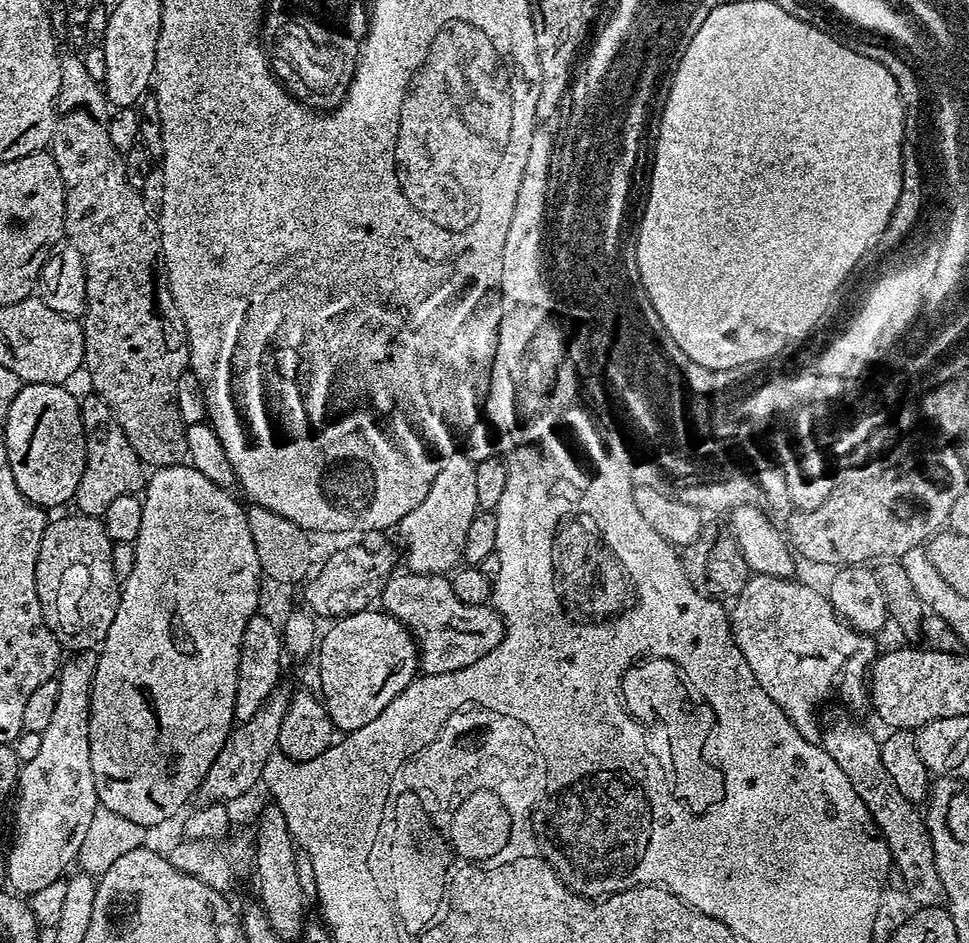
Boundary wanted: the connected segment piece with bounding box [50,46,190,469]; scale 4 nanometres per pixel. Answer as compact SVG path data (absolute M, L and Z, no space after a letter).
M72 46L60 48L60 93L56 99L56 107L59 116L56 122L56 130L52 134L50 151L52 157L60 167L62 182L64 183L64 235L67 243L73 244L82 254L84 259L84 269L86 270L86 294L88 295L88 307L84 309L82 323L84 325L84 362L86 373L92 379L91 391L102 397L111 406L112 412L118 418L126 438L130 438L130 446L140 455L140 459L145 465L153 469L183 464L188 460L187 452L187 430L182 422L182 414L178 414L178 402L176 401L176 391L178 390L178 378L182 378L184 372L189 371L188 362L188 335L182 314L174 302L174 298L168 289L168 272L164 268L164 251L162 250L162 234L160 233L159 219L154 215L153 209L148 208L146 201L141 196L141 189L135 188L126 178L126 166L124 156L110 142L108 133L108 117L110 115L110 105L108 97L99 79L90 76L86 70L86 62L83 55Z

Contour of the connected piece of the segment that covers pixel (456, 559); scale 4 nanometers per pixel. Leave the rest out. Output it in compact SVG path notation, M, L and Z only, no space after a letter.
M456 451L450 458L446 458L446 462L442 466L442 470L438 470L438 478L434 478L434 486L430 486L430 494L426 494L426 498L422 498L422 502L418 502L418 506L414 506L414 510L410 510L410 514L406 514L406 518L402 518L398 525L398 533L404 539L404 560L408 563L406 566L408 572L416 572L420 576L442 576L451 573L463 561L464 547L466 546L466 533L470 527L470 522L474 522L478 511L478 493L476 480L474 479L475 464L470 462L470 458L466 458L463 451Z

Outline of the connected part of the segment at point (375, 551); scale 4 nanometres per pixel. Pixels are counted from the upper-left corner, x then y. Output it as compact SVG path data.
M364 544L352 546L321 563L318 574L316 572L305 583L304 604L313 615L320 618L349 616L369 611L379 601L386 582L393 579L392 567L396 560L384 548L368 547Z

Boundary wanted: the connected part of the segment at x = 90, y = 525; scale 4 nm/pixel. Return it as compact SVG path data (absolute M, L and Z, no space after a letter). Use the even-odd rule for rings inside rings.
M71 515L53 519L42 534L36 589L46 626L58 638L61 649L75 654L99 649L106 634L110 634L114 614L118 614L122 584L114 574L113 542L106 534L103 519Z

